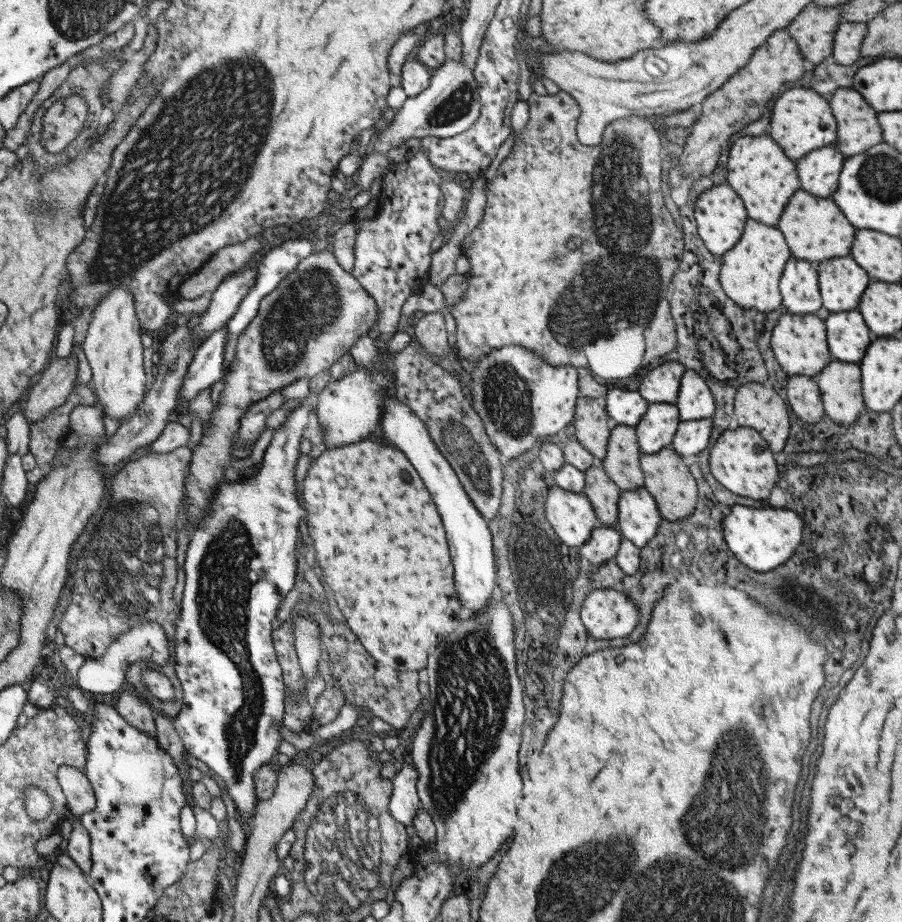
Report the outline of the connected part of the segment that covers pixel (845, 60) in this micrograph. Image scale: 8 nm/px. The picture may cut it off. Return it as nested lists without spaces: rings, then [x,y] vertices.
[[[842,20],[833,36],[832,57],[837,64],[851,66],[860,58],[866,23]]]

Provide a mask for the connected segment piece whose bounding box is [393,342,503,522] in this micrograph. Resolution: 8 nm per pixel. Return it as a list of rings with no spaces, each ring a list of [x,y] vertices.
[[[409,343],[394,355],[396,399],[410,405],[414,414],[424,422],[440,453],[450,461],[466,495],[490,522],[498,515],[501,503],[503,465],[500,463],[500,454],[492,445],[481,418],[474,411],[470,400],[466,399],[460,383],[450,373],[450,369],[446,370],[434,363],[431,357],[420,353]]]

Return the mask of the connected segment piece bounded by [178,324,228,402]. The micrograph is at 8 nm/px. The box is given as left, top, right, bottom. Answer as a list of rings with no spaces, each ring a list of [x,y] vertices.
[[[226,324],[214,330],[194,352],[193,361],[188,365],[188,371],[184,375],[182,383],[182,395],[178,401],[190,402],[196,398],[200,390],[210,388],[216,382],[222,380],[225,374],[224,347],[228,343],[228,330]]]

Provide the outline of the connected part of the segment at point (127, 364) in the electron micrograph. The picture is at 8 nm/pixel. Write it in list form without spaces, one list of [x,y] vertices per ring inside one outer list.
[[[112,288],[92,311],[82,348],[92,370],[90,385],[102,404],[105,416],[125,424],[144,400],[146,370],[142,356],[144,346],[140,341],[143,330],[134,310],[134,296],[126,288]]]

